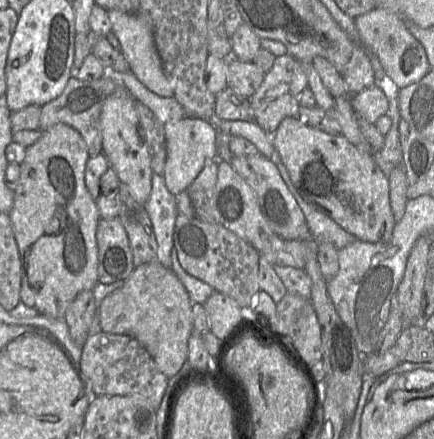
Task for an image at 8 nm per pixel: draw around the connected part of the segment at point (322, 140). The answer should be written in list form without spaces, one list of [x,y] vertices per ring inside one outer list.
[[[297,117],[285,118],[272,135],[278,155],[300,195],[318,211],[329,216],[356,239],[369,243],[388,243],[396,225],[390,203],[387,176],[381,171],[372,154],[351,144],[342,135],[332,135],[301,122]]]

